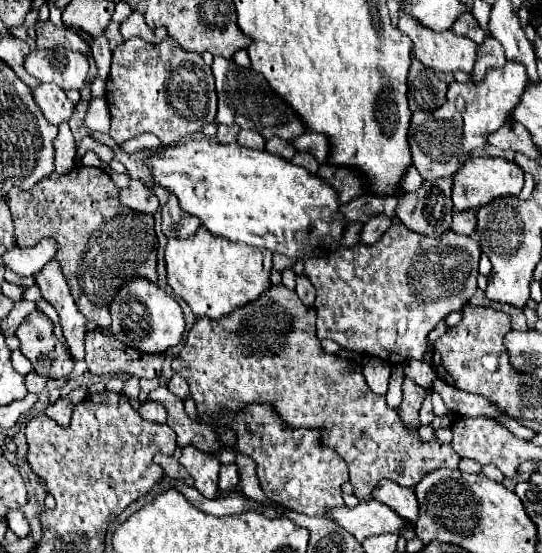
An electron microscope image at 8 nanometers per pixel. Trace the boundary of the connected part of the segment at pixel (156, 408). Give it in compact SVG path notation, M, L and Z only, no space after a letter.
M152 400L144 402L144 404L138 408L138 414L140 414L144 420L148 420L148 422L158 422L158 424L166 422L166 410L162 408L162 404L152 402Z

